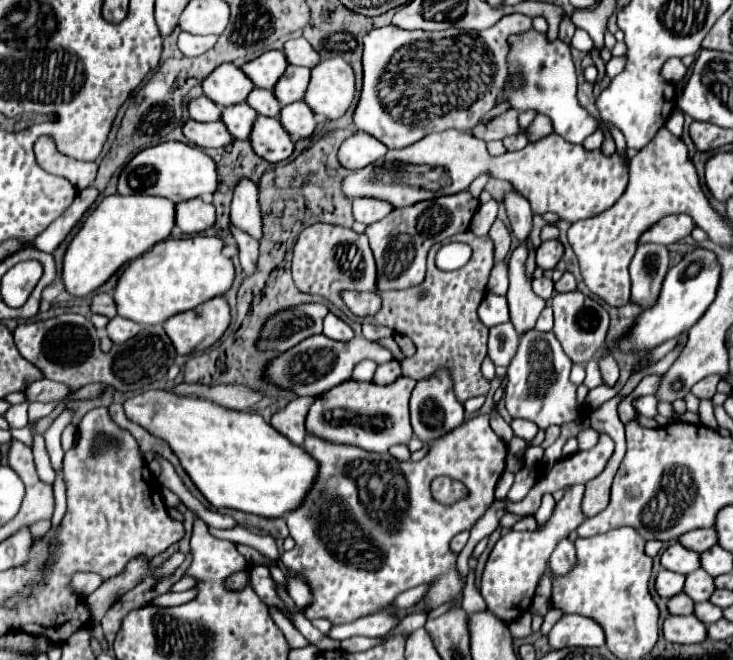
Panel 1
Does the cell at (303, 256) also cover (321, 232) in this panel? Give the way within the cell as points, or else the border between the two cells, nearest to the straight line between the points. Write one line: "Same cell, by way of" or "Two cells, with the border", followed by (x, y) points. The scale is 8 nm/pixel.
Same cell, by way of (308, 242)

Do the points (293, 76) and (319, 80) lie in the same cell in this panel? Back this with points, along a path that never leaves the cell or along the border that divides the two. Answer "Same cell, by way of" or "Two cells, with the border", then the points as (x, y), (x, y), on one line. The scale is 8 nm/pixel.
Two cells, with the border (303, 100), (305, 88), (308, 88), (310, 70)

